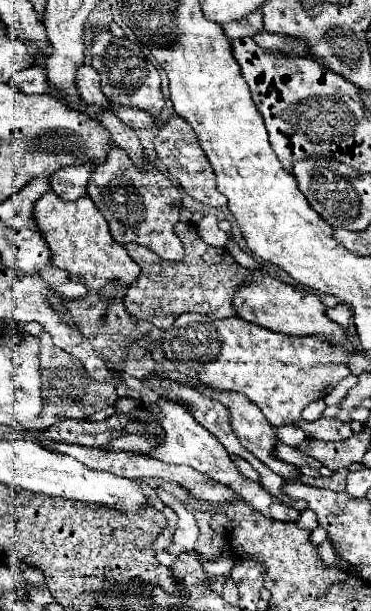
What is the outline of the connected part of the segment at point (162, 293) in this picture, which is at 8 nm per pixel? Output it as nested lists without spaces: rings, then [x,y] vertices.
[[[177,222],[175,234],[181,238],[185,248],[185,258],[181,262],[159,260],[157,254],[139,244],[125,246],[129,256],[141,266],[135,286],[129,286],[125,294],[125,310],[129,310],[131,316],[149,322],[159,318],[175,318],[183,312],[207,314],[211,318],[237,316],[237,310],[233,308],[233,294],[241,286],[251,284],[251,272],[239,266],[225,248],[213,248],[205,244],[193,222]]]

